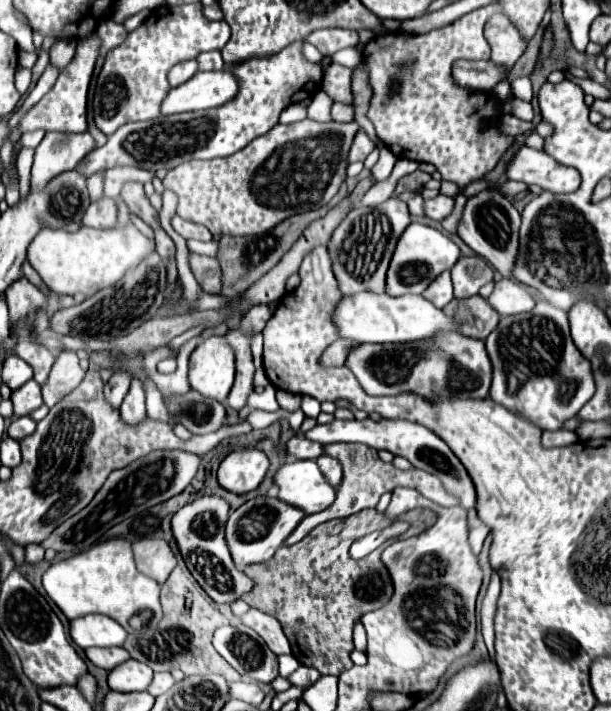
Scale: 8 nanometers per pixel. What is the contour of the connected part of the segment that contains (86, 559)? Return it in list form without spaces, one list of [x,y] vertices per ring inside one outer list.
[[[126,538],[96,542],[85,552],[51,564],[49,570],[43,574],[43,586],[49,598],[69,620],[97,612],[111,616],[127,632],[133,632],[133,628],[129,628],[129,618],[143,610],[149,610],[153,614],[151,624],[157,624],[161,620],[159,584],[153,578],[137,572],[131,542]]]

